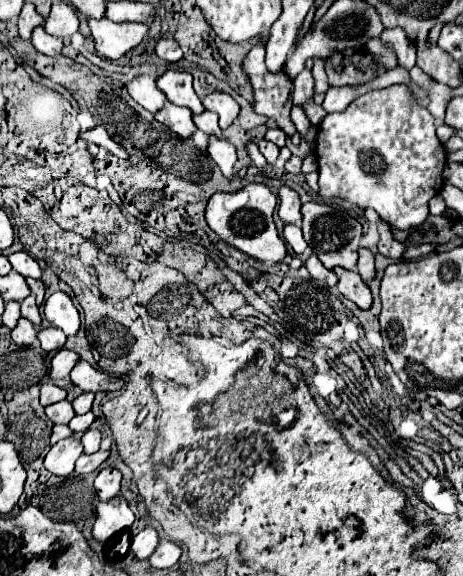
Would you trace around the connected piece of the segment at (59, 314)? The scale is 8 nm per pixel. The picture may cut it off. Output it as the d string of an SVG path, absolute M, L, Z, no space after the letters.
M55 292L55 294L51 294L47 298L47 302L45 302L45 318L53 326L61 328L67 336L77 334L79 324L81 324L79 322L79 312L77 312L77 308L73 306L71 298L65 292Z

